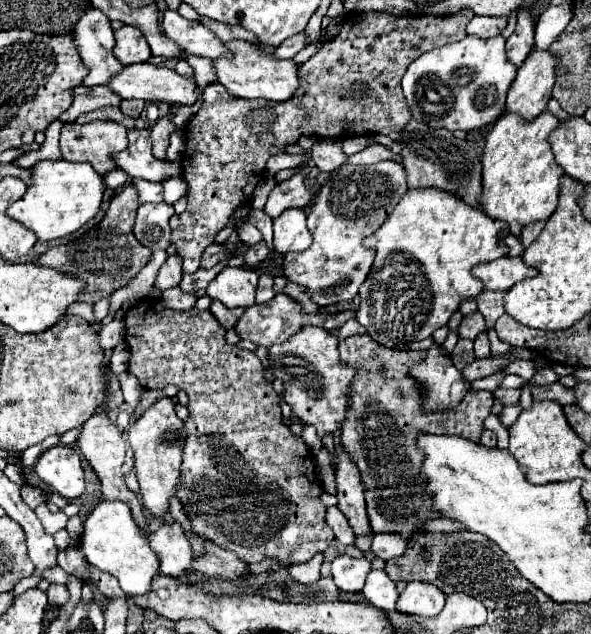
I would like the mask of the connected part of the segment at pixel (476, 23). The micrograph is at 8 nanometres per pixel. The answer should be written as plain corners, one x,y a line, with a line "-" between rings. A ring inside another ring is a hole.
473,16
467,24
467,32
475,34
479,38
493,38
501,34
501,30
507,26
507,18
491,18
491,16

